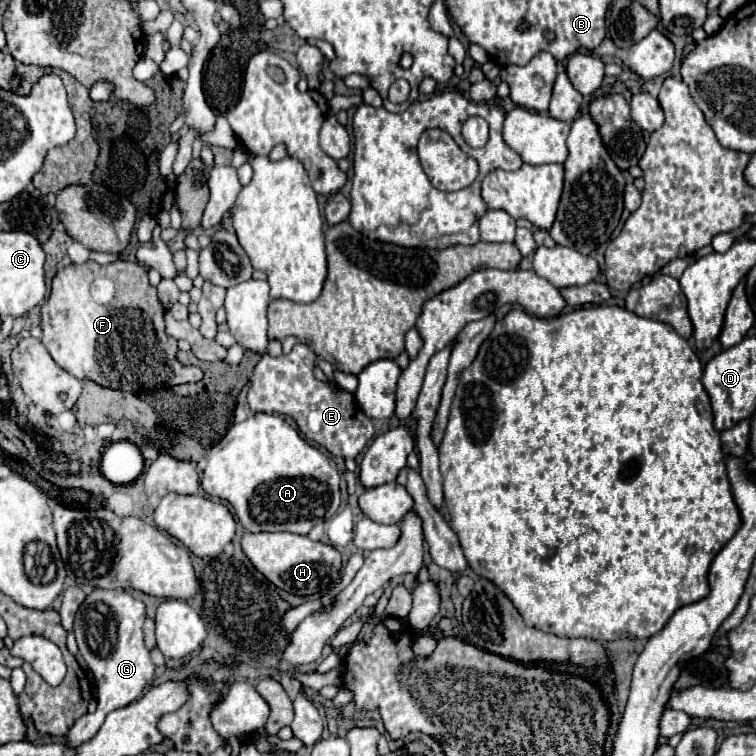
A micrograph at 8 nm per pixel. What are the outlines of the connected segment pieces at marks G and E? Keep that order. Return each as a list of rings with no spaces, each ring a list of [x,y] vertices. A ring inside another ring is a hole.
[[[95,587],[85,601],[81,603],[77,615],[75,615],[75,637],[79,645],[79,653],[83,655],[85,663],[89,665],[95,681],[97,681],[97,711],[93,715],[81,717],[75,721],[75,725],[69,729],[65,737],[65,745],[77,749],[79,745],[91,741],[99,727],[103,725],[103,719],[113,709],[125,707],[139,699],[143,695],[145,685],[153,681],[155,665],[151,661],[149,651],[143,645],[143,623],[147,617],[145,603],[141,599],[135,599],[123,589],[101,589]]]
[[[297,343],[289,355],[263,355],[261,361],[255,365],[249,383],[249,407],[253,411],[289,415],[299,423],[299,429],[309,441],[323,445],[331,455],[355,459],[375,435],[373,421],[355,405],[355,399],[349,391],[333,391],[327,383],[315,379],[315,359],[315,353],[303,343]]]

